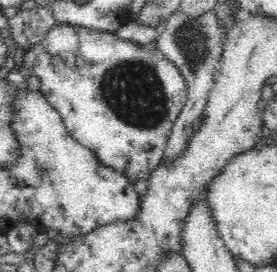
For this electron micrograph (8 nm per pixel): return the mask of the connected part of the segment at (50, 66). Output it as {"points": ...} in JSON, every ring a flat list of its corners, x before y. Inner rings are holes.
{"points":[[55,24,42,43,34,45,30,51,20,51,17,60,18,63,24,63,26,68,32,71,34,75,40,77,40,91,51,104,51,107,62,117,67,131,72,135,72,138,76,139,76,142,80,143,82,148,92,151,92,154,96,155,102,165,121,173,131,183,150,179,152,171,156,171,158,165,162,165,175,121,179,119,184,110,188,98,188,89,183,72,176,66,176,63,166,57,164,52,158,50,155,44,139,44,135,41,120,39,112,32,100,32,78,26]]}

